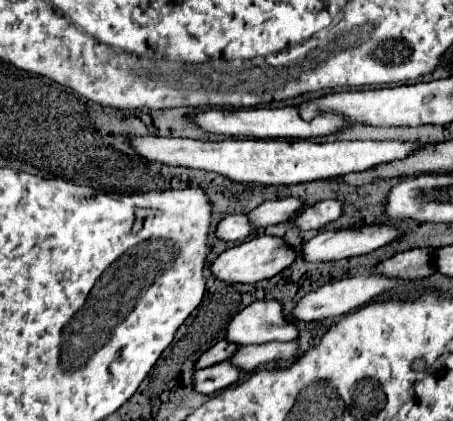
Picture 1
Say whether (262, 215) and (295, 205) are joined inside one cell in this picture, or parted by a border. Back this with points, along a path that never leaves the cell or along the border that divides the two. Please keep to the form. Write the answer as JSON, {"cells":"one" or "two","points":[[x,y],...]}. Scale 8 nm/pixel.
{"cells":"one","points":[[278,209]]}

